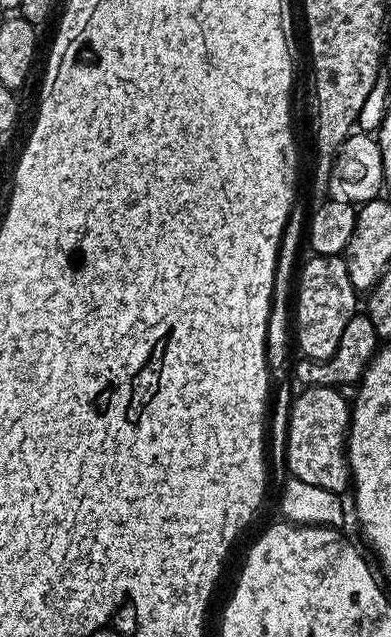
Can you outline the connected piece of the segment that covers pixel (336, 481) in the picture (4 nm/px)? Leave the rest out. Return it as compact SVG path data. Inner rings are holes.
M308 386L299 389L299 394L295 396L294 403L290 406L290 419L286 422L286 466L290 469L288 472L290 478L296 480L304 480L304 484L313 484L315 488L328 488L328 492L337 494L339 496L345 495L351 489L352 483L350 480L350 465L346 458L346 435L349 433L350 428L350 407L351 403L348 398L344 398L343 391L340 391L337 387L333 386Z

